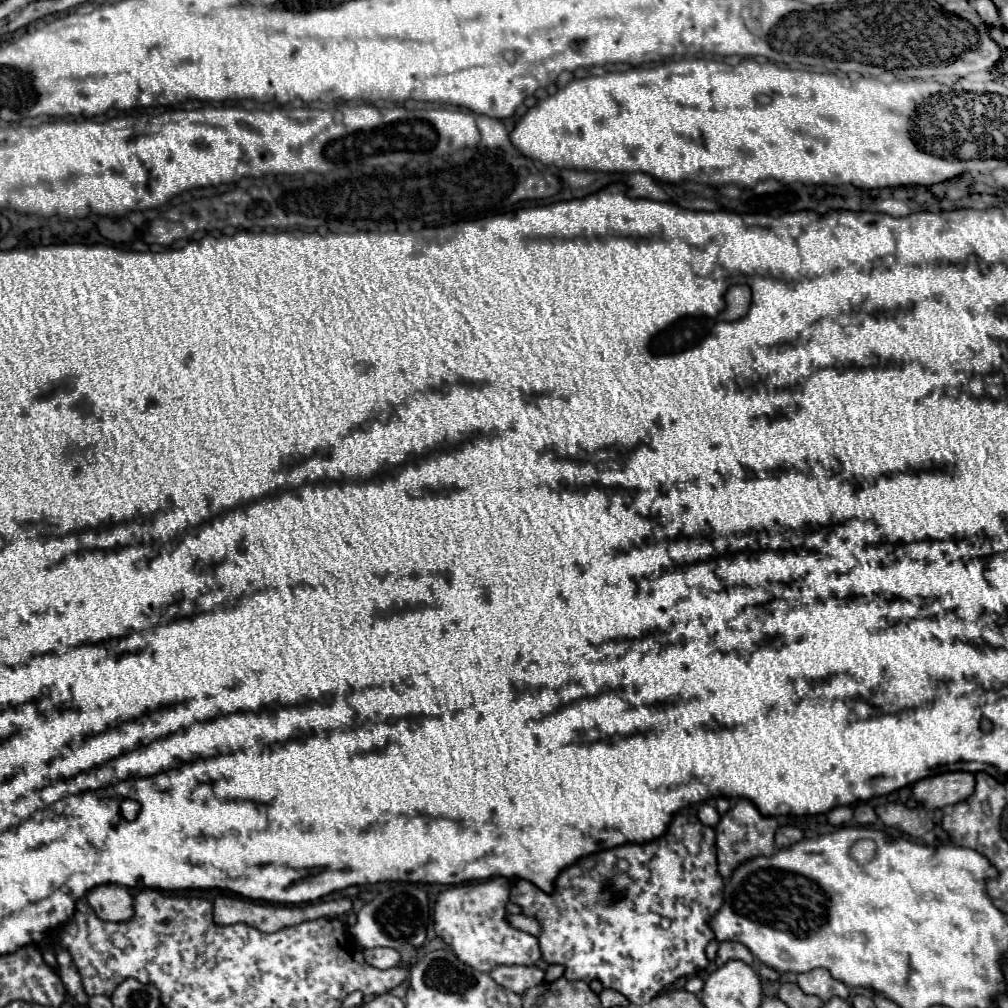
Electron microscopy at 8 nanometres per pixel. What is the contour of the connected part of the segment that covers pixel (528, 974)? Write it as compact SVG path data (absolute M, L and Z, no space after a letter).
M497 966L489 976L503 988L515 990L515 994L523 994L527 988L543 982L543 970L535 966Z

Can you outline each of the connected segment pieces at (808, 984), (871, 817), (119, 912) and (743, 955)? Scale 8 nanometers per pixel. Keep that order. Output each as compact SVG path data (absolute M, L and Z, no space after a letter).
M815 968L811 972L799 974L797 984L805 994L813 994L813 996L821 998L823 1002L827 1002L833 996L849 998L849 988L843 982L835 980L825 968Z
M859 802L859 804L853 806L853 812L855 812L855 822L861 824L861 826L873 824L873 822L877 820L877 814L875 814L875 810L873 810L869 804Z
M95 886L87 892L87 902L107 922L125 922L133 916L133 898L123 886Z
M723 942L721 946L719 946L719 952L717 952L717 958L715 958L715 964L717 966L723 966L725 962L729 962L729 960L741 960L741 962L745 962L745 964L753 964L753 954L743 946L743 944L739 944L739 942Z

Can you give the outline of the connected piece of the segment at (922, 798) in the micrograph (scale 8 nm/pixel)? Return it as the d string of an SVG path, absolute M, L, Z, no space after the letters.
M943 772L913 784L913 796L929 810L963 802L975 792L975 776L971 772Z

